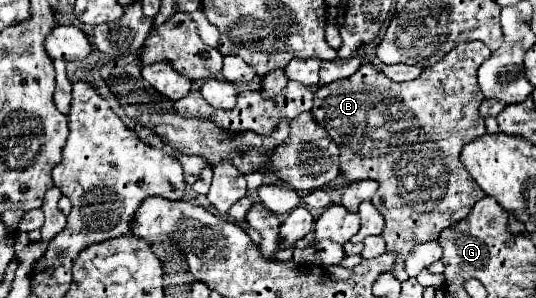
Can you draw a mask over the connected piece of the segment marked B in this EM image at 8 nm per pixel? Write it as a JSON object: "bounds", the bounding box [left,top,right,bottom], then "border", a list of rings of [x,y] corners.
{"bounds":[312,41,490,281],"border":[[[480,41],[460,43],[442,61],[422,69],[422,73],[408,83],[390,81],[386,75],[380,75],[372,63],[364,63],[350,79],[324,85],[314,95],[312,115],[338,143],[340,171],[344,177],[350,183],[368,177],[380,183],[372,203],[386,221],[382,237],[386,241],[386,251],[392,251],[396,257],[392,275],[398,281],[408,279],[404,261],[416,245],[436,241],[444,229],[466,219],[478,199],[486,197],[486,193],[460,163],[460,151],[466,143],[486,133],[484,119],[478,111],[480,103],[484,101],[484,93],[478,87],[476,71],[488,59],[488,55],[490,49]]]}

